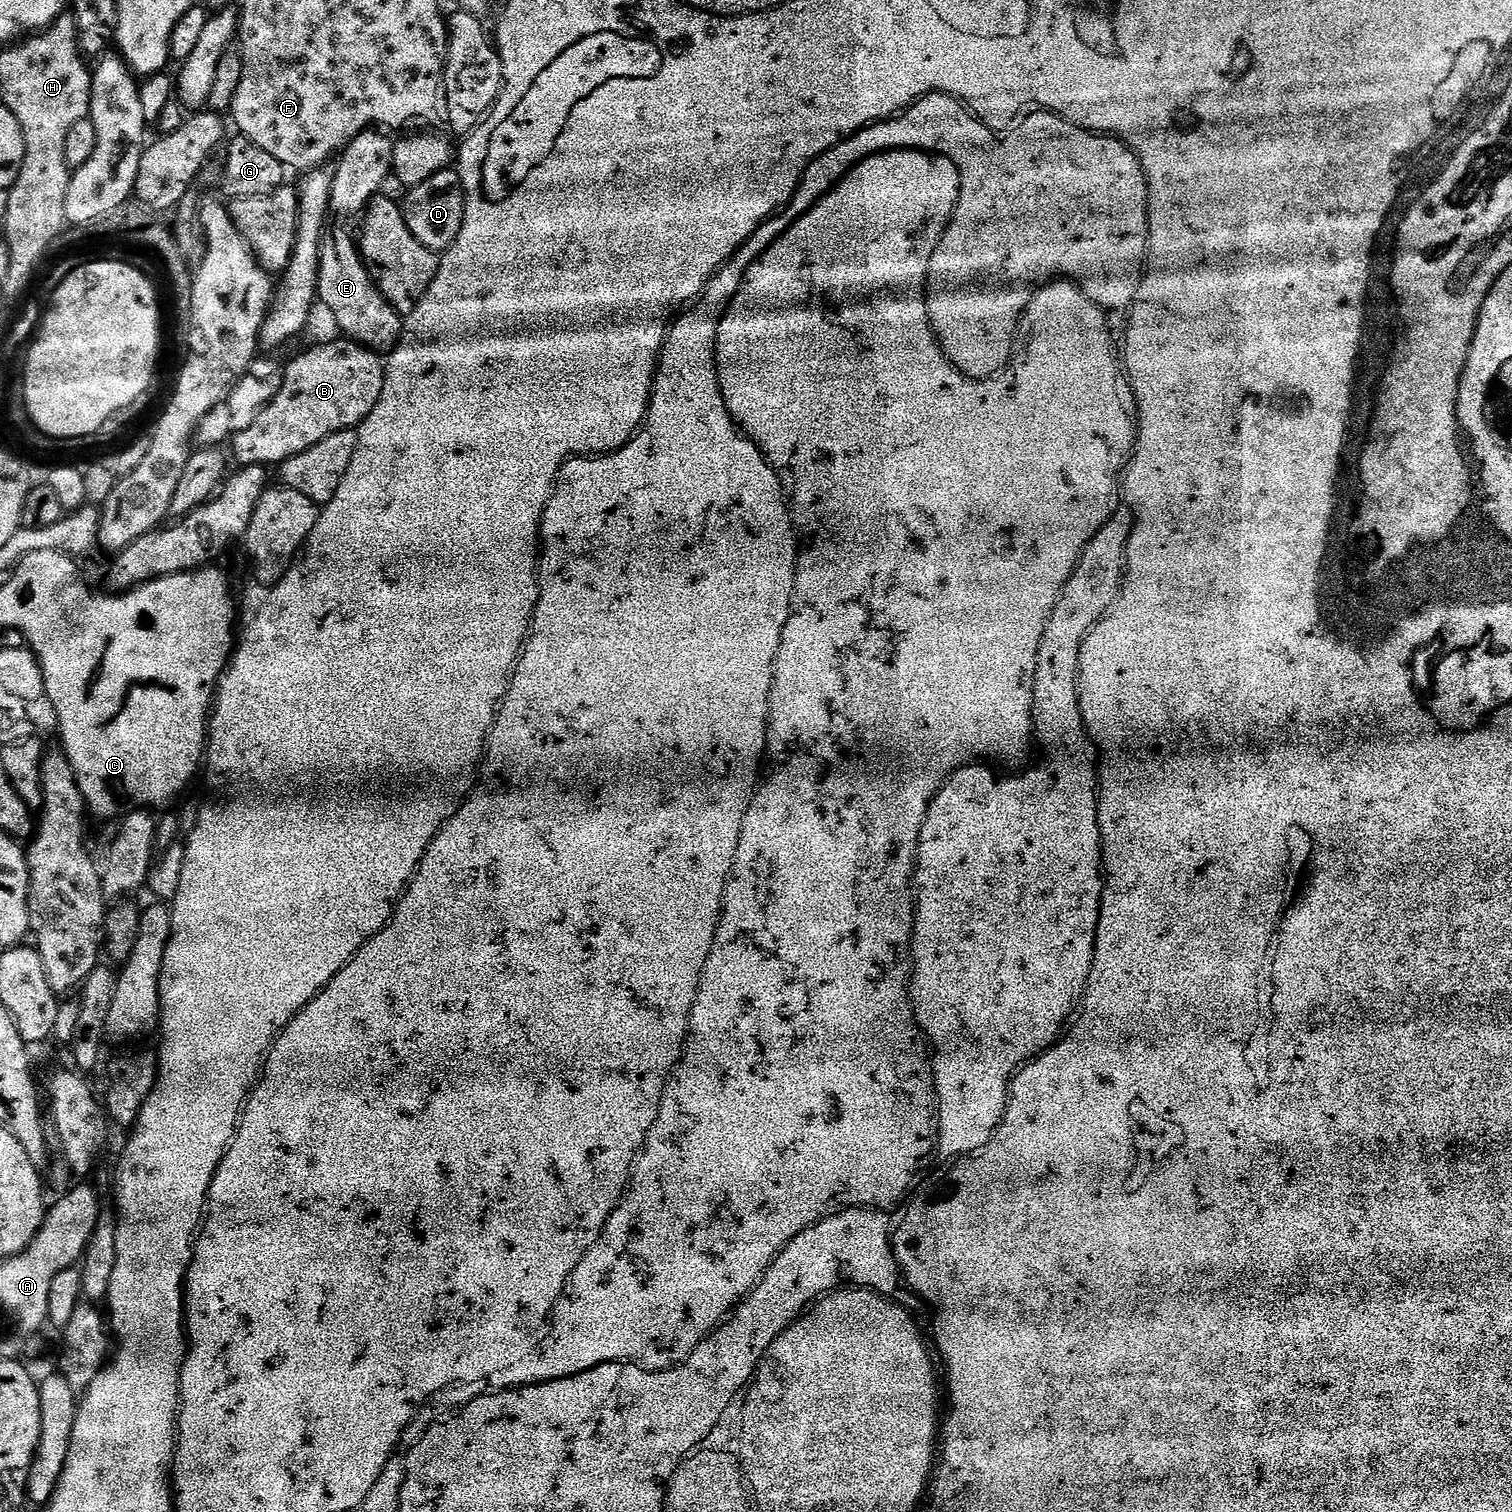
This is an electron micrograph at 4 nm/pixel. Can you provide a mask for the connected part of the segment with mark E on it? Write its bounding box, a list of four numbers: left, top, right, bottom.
[318,130,403,352]

